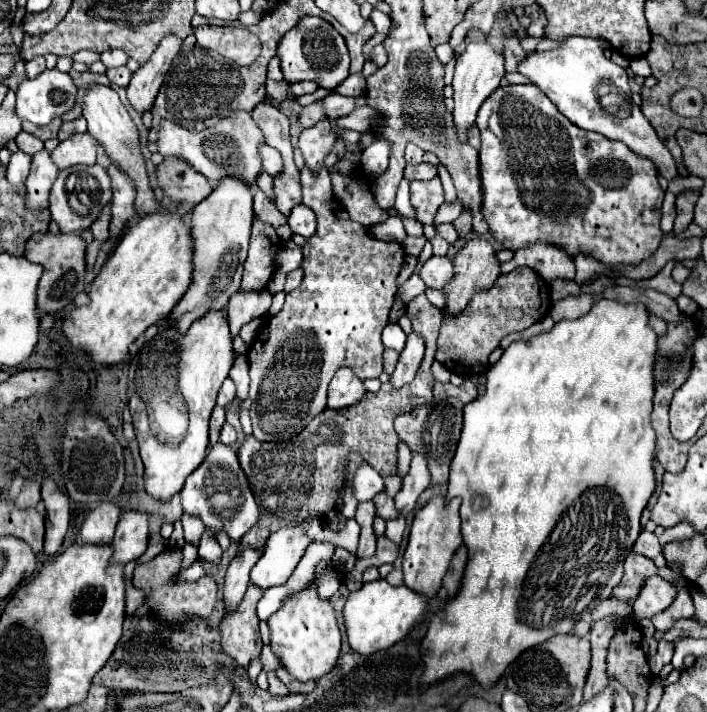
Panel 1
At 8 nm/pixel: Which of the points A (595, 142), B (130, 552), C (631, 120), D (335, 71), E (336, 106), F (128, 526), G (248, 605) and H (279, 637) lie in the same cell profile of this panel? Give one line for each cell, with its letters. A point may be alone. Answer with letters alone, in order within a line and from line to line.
A
B F
C
D
E
G
H

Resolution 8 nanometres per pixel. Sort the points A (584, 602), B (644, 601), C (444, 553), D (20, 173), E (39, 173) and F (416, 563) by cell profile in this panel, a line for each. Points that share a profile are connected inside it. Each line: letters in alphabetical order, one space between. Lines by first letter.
A
B
C F
D
E

